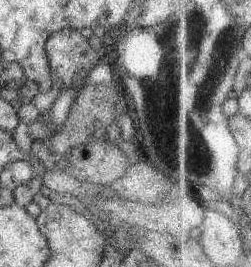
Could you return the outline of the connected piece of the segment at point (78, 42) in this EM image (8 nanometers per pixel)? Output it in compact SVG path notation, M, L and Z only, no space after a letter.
M61 29L52 33L44 43L50 74L60 79L60 86L74 85L81 89L80 83L88 74L88 69L98 61L98 53L80 34L80 30Z

